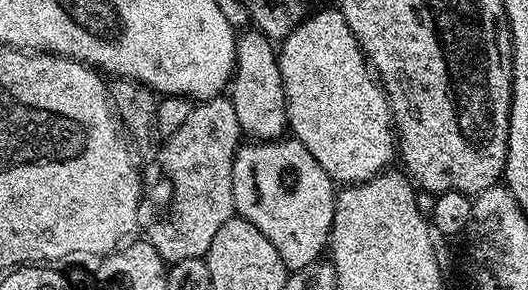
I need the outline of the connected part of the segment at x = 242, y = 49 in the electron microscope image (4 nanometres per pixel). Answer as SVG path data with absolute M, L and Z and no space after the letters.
M246 29L237 36L234 77L230 80L228 98L236 109L243 136L254 141L273 141L287 134L286 94L278 64L275 44L257 29Z

